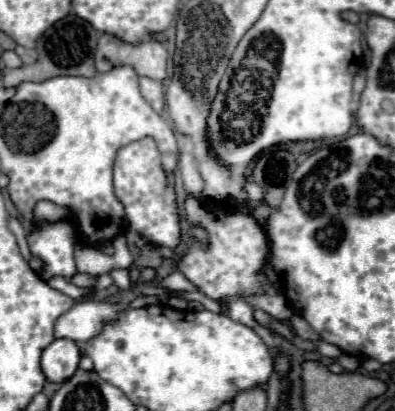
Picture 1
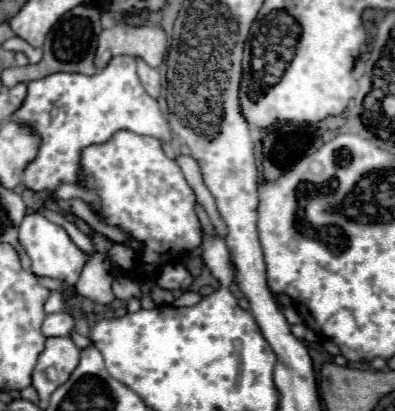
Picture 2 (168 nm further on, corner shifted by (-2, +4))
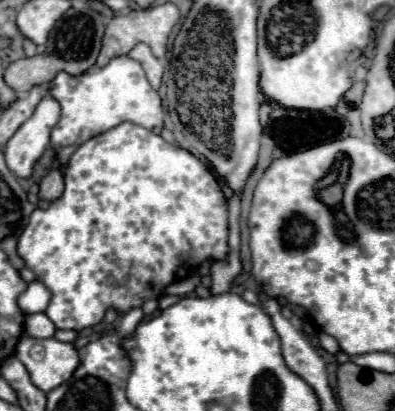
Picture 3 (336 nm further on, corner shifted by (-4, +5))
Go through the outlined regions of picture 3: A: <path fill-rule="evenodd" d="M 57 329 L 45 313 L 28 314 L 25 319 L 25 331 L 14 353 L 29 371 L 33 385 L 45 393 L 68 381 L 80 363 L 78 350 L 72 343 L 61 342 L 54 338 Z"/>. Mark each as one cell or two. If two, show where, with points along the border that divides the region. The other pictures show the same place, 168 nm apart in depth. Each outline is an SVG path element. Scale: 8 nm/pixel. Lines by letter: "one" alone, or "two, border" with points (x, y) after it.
A: two, border (23, 335), (38, 337), (53, 337)

